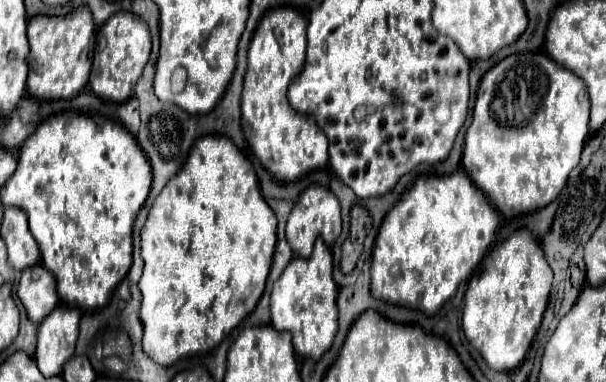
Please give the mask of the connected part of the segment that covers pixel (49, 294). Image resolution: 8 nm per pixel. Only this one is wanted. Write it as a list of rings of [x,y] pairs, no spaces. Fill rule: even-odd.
[[[42,264],[26,268],[18,282],[18,298],[24,304],[28,318],[36,324],[42,322],[42,318],[58,306],[54,276]]]

